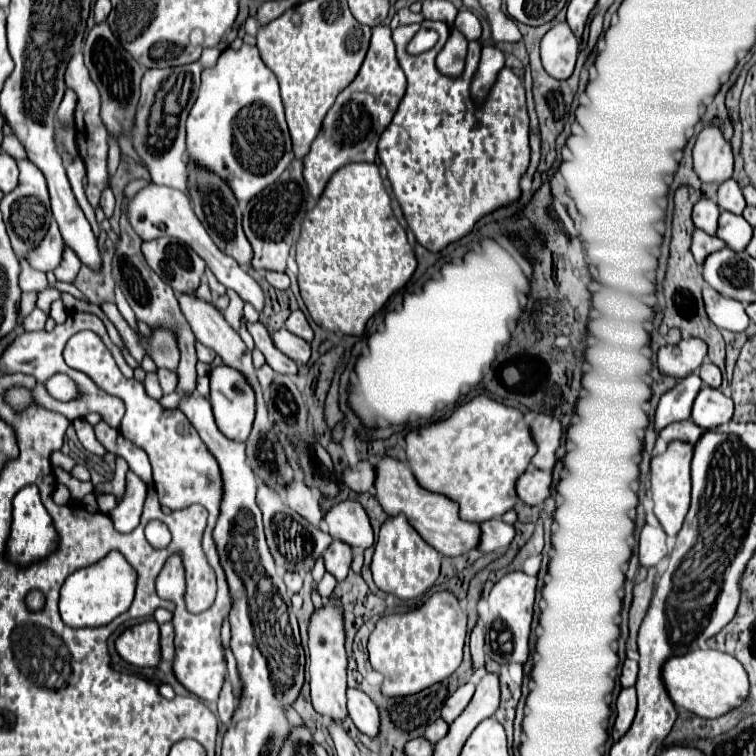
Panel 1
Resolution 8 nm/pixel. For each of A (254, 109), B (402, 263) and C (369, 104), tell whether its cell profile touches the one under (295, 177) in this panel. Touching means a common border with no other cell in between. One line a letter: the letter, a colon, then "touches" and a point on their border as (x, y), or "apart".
A: touches (270, 184)
B: touches (300, 228)
C: touches (304, 178)

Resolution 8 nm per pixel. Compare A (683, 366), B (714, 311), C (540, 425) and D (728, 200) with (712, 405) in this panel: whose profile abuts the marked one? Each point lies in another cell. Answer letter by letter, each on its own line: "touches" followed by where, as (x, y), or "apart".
A: apart
B: apart
C: apart
D: apart

